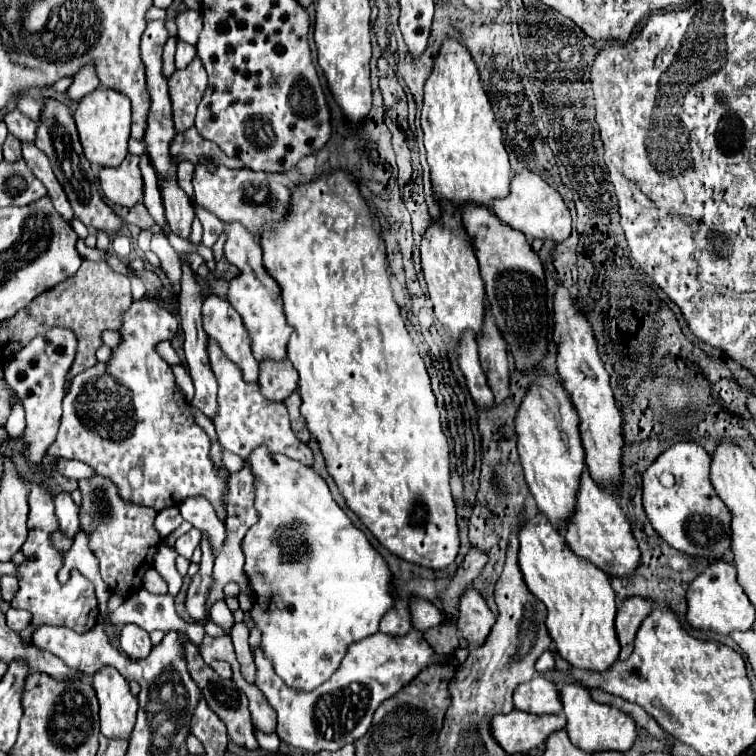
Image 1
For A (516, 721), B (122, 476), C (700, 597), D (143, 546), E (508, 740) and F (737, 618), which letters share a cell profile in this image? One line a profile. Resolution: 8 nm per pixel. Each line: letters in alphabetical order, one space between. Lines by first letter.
A E
B
C F
D

